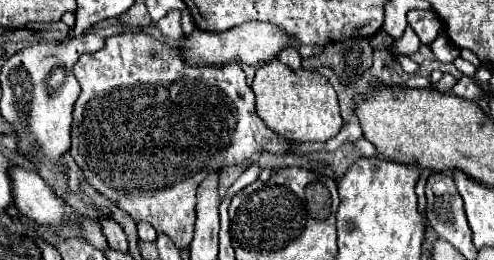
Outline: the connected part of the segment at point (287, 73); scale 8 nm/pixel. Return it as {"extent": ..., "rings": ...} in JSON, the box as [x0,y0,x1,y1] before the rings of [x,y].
{"extent":[252,61,342,141],"rings":[[[270,61],[256,69],[252,83],[256,95],[256,111],[260,119],[274,129],[274,133],[290,141],[328,141],[342,129],[342,117],[334,87],[328,79],[316,71],[298,69],[292,71],[282,61]]]}

